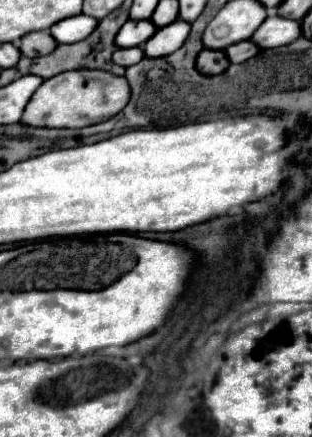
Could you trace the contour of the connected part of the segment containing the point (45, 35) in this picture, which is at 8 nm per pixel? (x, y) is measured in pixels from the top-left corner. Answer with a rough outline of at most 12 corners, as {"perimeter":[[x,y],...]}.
{"perimeter":[[49,31],[21,37],[25,57],[41,57],[57,47]]}

